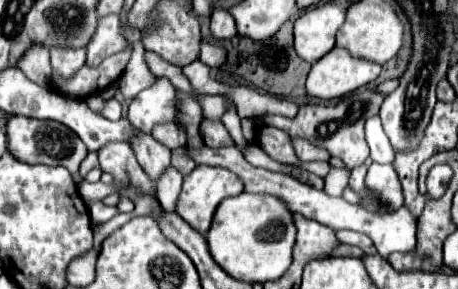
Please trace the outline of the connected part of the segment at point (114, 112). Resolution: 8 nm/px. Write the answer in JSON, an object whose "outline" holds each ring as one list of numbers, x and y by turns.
{"outline":[[116,98,108,100,106,102,106,110,102,110,102,114,108,118,108,120,118,120,122,117,122,106]]}

